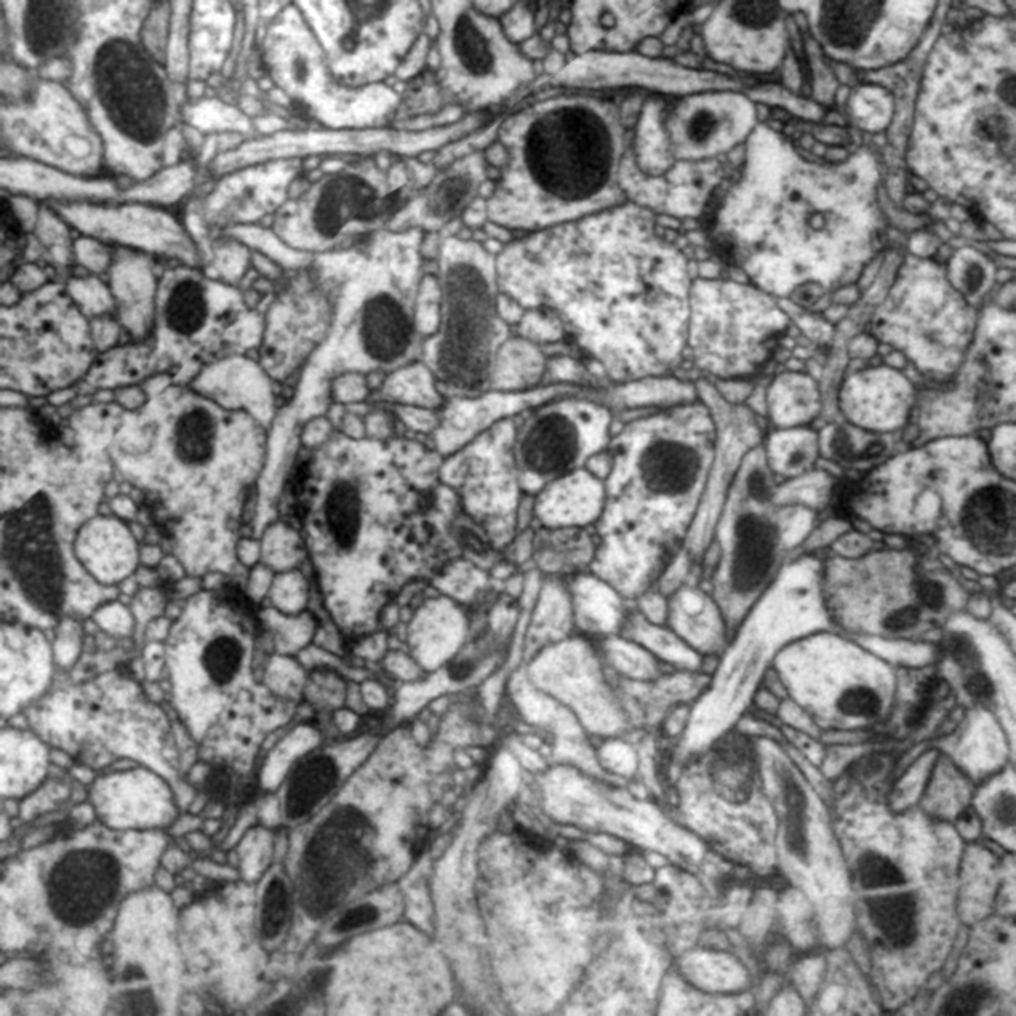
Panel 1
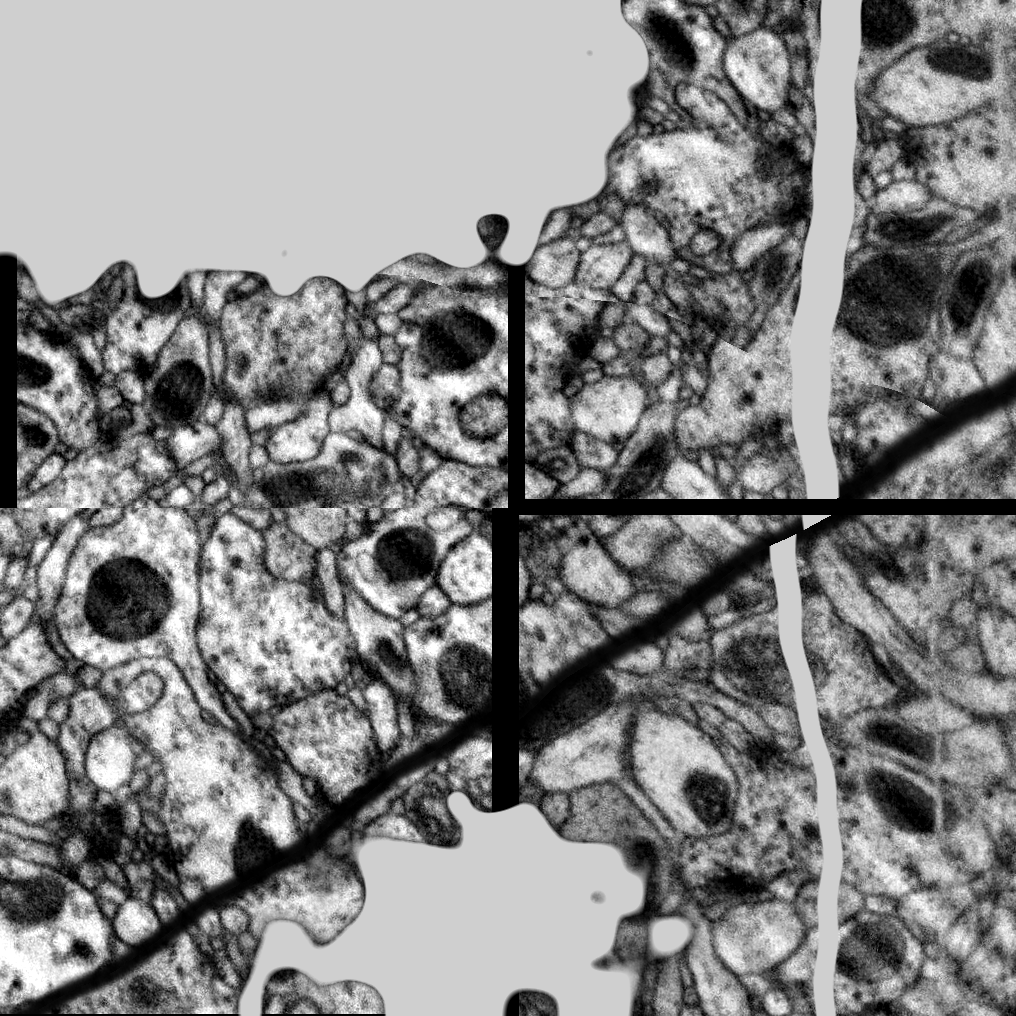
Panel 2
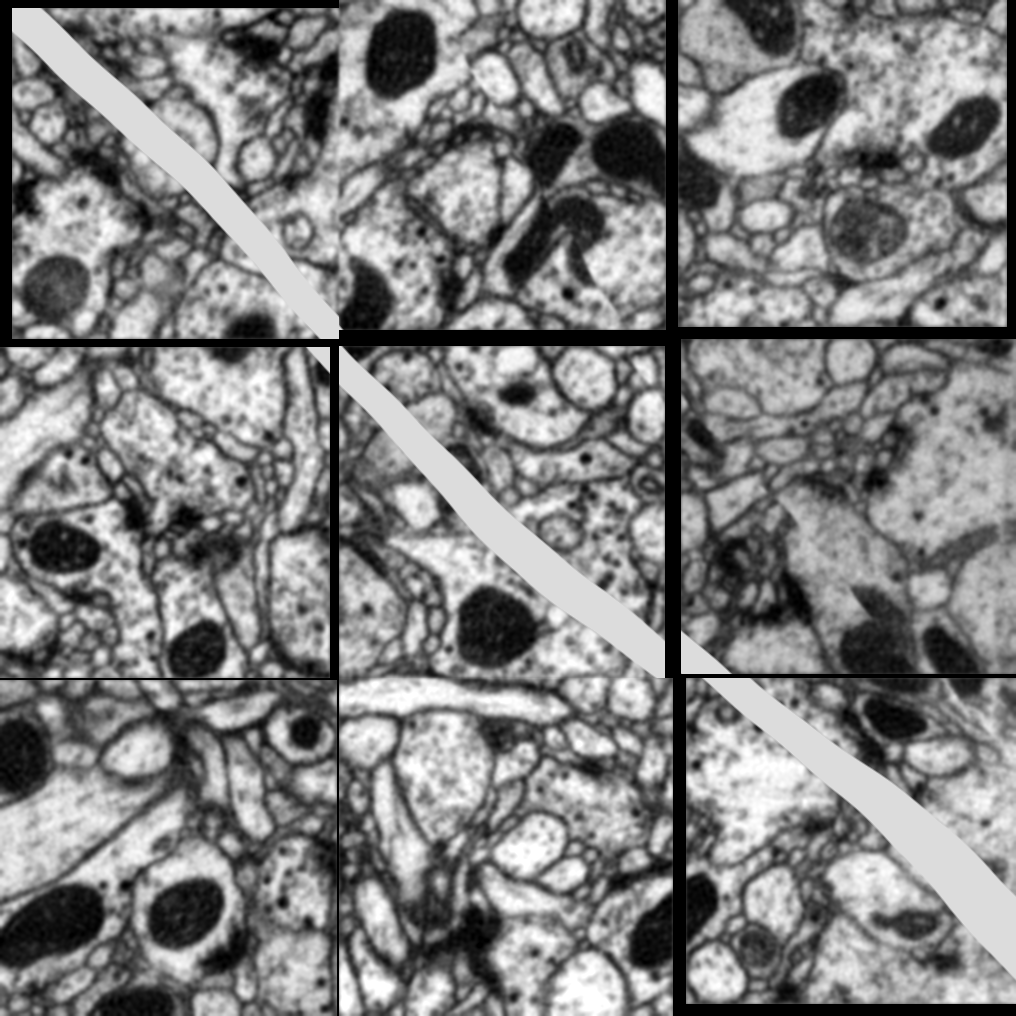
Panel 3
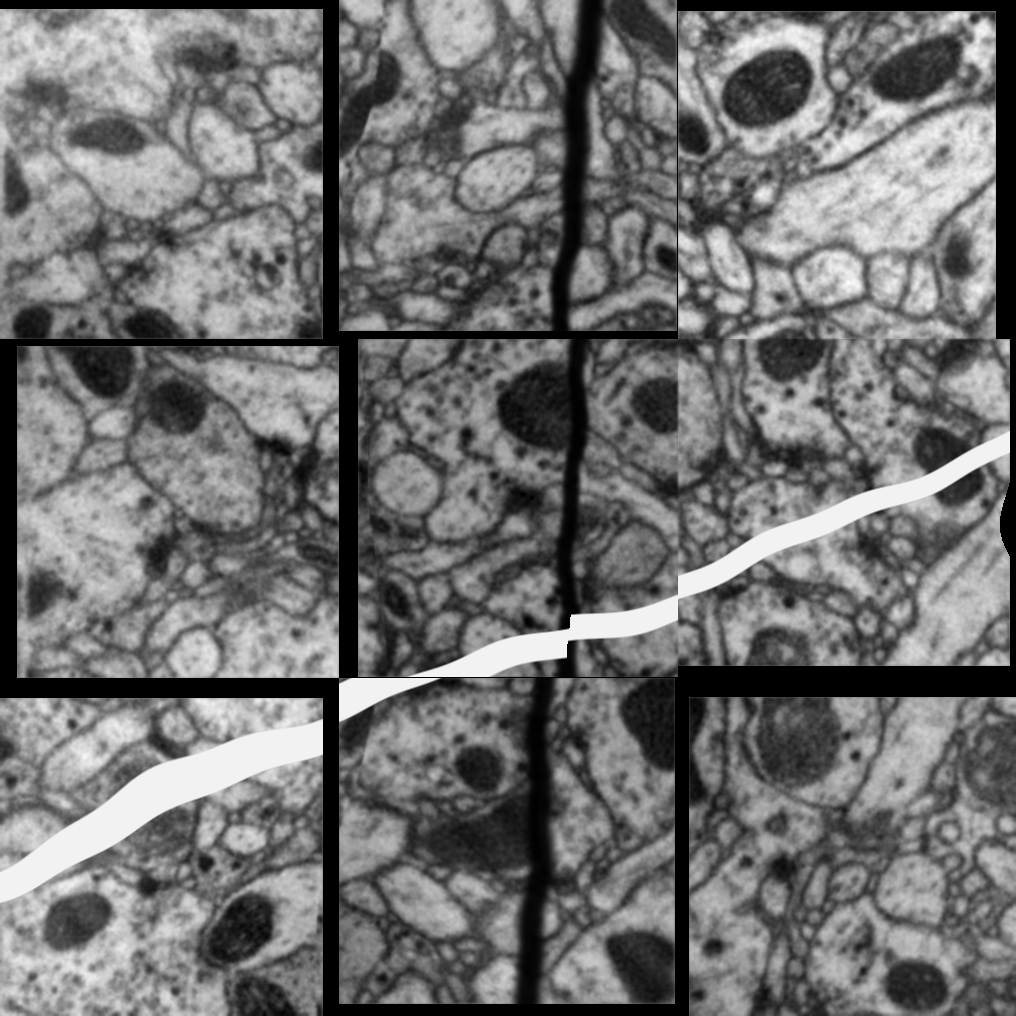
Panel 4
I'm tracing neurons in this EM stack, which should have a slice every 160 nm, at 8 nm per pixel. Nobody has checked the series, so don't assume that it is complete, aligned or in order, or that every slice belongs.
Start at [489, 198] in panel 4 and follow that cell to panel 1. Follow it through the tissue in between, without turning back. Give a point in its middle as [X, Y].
[105, 544]

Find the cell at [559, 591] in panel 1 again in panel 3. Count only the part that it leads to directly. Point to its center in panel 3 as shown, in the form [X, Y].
[736, 405]

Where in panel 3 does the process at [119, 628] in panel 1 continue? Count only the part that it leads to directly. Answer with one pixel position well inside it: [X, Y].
[562, 876]

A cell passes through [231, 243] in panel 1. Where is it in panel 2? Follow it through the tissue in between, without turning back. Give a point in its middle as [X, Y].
[219, 280]

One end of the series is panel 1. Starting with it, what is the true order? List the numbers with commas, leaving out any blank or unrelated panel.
1, 2, 3, 4

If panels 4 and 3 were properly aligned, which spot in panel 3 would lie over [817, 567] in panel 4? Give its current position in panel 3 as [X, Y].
[190, 456]

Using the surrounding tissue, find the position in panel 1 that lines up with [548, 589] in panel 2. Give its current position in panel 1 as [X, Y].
[585, 539]

